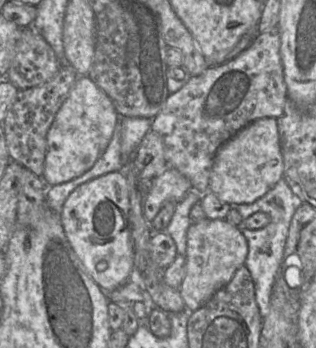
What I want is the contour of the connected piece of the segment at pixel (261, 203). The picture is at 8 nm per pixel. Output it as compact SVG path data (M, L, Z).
M281 178L272 189L255 202L251 204L231 205L231 207L240 213L242 219L246 219L256 212L264 212L270 217L269 224L261 229L241 229L248 243L248 254L244 265L249 270L255 285L256 302L262 316L262 324L263 319L270 311L271 293L276 273L282 264L289 227L299 203L300 199L292 192L285 179Z

